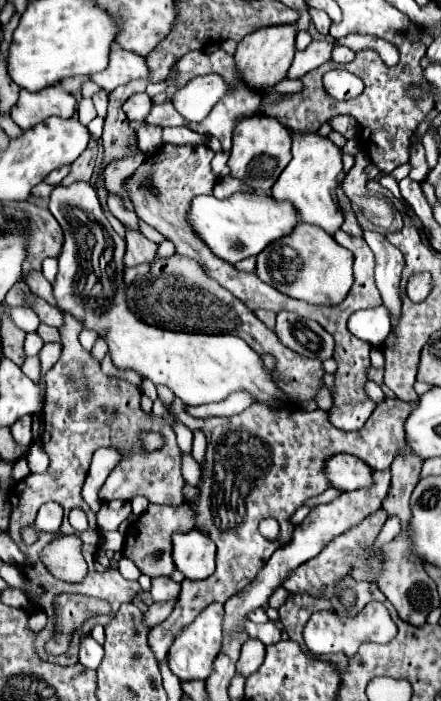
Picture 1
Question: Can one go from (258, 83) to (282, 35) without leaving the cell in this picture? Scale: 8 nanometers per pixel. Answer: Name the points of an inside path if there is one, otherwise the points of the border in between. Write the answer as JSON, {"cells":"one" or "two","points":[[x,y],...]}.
{"cells":"one","points":[[259,69]]}

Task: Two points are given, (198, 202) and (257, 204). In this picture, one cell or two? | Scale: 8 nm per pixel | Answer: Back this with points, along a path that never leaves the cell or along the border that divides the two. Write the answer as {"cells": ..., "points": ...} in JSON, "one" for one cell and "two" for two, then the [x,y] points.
{"cells":"one","points":[[247,206]]}

